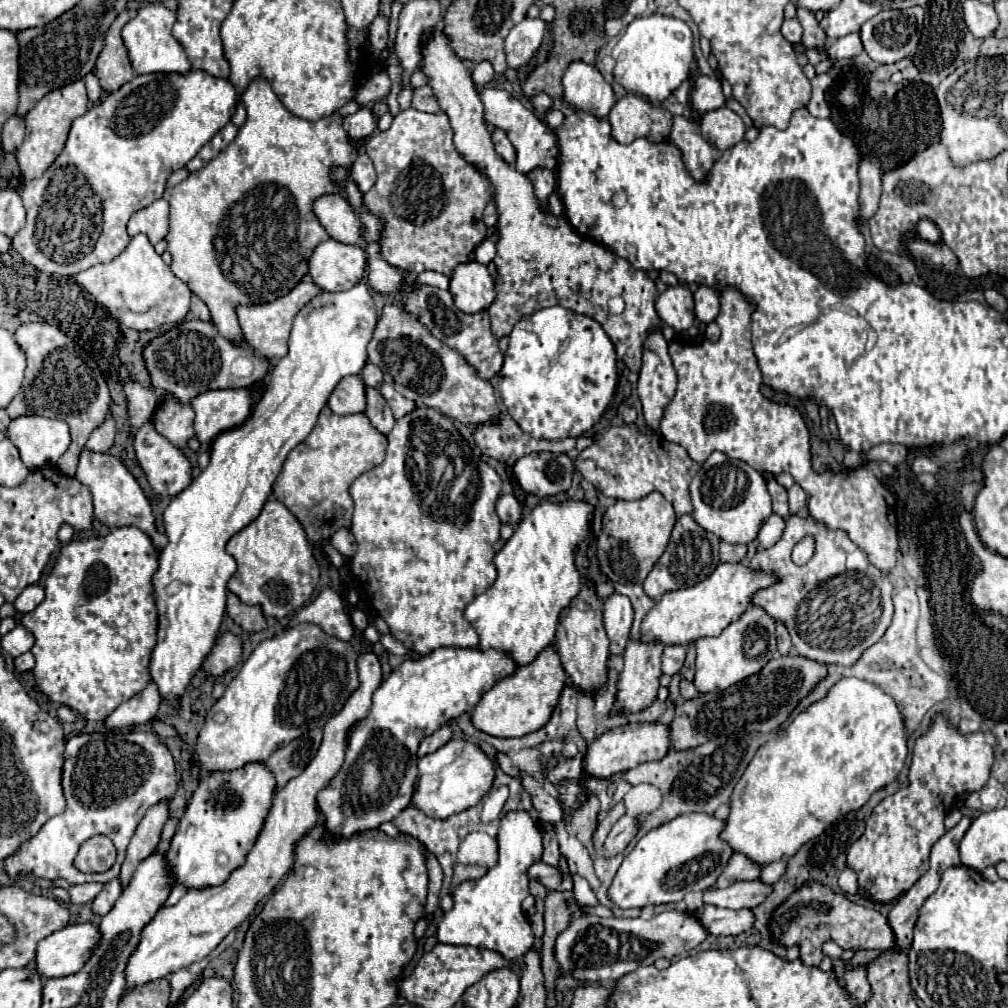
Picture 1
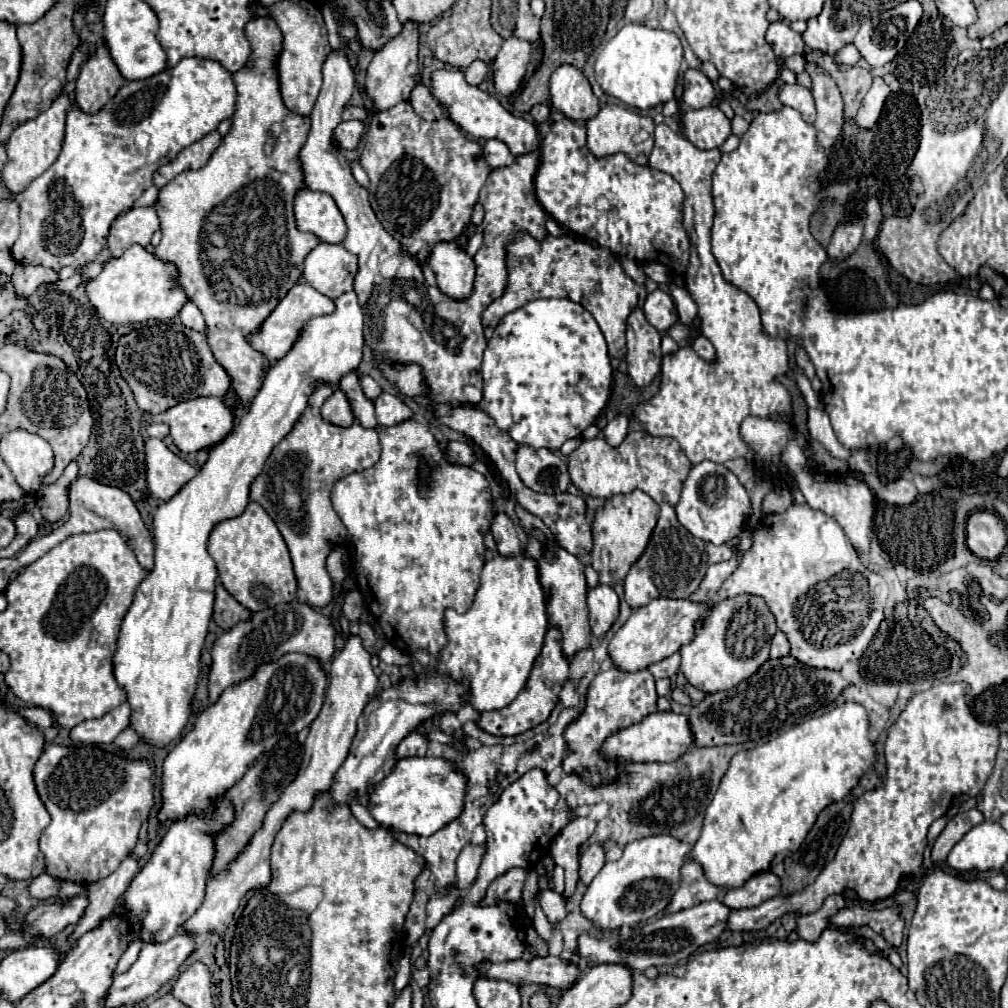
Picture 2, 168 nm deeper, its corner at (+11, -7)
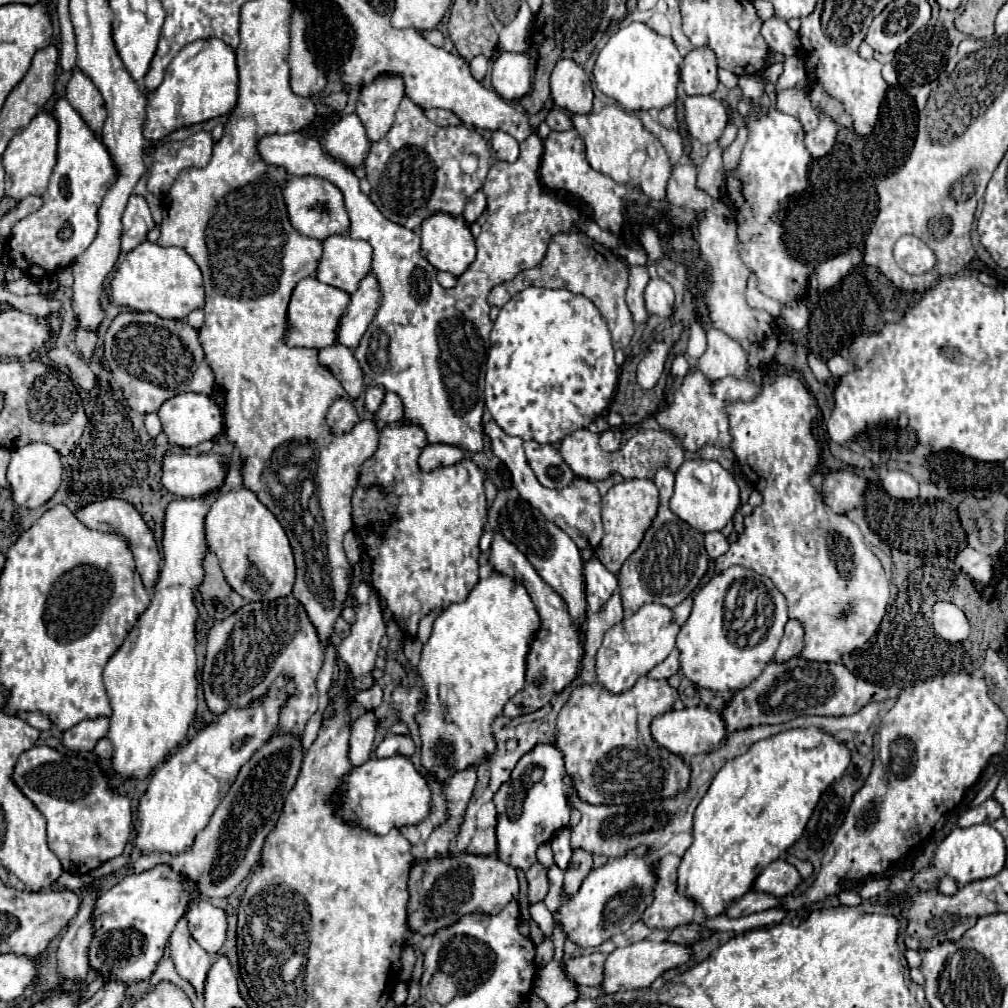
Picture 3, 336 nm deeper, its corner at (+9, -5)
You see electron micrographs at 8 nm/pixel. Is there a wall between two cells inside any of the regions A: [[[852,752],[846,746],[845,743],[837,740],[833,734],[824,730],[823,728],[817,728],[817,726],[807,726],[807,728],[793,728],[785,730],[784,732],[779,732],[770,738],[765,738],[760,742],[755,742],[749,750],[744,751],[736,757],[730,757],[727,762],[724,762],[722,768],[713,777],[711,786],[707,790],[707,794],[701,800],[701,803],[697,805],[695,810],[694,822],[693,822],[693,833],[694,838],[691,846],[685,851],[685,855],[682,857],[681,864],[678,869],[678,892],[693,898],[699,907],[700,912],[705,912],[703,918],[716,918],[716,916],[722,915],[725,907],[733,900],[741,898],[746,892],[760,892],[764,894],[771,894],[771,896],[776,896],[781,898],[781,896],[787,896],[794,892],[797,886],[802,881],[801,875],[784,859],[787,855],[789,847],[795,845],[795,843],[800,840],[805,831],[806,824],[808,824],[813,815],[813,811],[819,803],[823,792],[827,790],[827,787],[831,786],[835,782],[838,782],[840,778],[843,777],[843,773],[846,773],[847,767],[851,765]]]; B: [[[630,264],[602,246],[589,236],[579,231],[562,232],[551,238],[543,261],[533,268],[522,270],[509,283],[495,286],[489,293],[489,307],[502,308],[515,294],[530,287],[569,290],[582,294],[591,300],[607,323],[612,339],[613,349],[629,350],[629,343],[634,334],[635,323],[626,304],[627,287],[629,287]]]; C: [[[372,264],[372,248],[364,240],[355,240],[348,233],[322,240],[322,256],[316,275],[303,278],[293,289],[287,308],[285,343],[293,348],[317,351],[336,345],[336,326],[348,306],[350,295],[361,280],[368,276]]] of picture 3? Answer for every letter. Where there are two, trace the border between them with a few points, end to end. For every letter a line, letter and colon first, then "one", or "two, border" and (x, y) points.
A: two, border (783, 857), (780, 856), (774, 859), (754, 879), (751, 886), (752, 890)
B: one
C: two, border (315, 275), (322, 283), (338, 287), (349, 295)

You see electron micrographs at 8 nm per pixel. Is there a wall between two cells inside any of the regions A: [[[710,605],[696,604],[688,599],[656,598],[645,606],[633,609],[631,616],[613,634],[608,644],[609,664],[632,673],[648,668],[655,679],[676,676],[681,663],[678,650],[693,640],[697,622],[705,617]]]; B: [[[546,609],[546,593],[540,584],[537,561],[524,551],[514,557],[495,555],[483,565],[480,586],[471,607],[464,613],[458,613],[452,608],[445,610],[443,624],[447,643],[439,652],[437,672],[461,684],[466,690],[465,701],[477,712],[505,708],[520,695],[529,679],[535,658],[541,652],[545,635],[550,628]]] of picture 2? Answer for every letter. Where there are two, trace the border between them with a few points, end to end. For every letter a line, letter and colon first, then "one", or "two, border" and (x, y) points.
A: two, border (677, 651), (655, 661), (648, 668)
B: one

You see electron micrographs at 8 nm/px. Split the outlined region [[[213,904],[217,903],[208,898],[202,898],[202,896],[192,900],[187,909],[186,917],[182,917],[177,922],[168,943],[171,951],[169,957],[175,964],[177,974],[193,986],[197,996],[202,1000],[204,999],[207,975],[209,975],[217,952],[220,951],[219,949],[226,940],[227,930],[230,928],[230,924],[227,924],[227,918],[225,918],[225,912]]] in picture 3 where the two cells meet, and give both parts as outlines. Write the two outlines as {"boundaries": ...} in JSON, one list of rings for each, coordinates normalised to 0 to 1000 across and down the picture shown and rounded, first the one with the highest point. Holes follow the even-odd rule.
{"boundaries":[[[[198,889],[188,895],[185,906],[187,923],[192,931],[210,948],[215,948],[224,933],[224,926],[228,917],[225,917],[223,905],[206,891]]],[[[181,910],[168,931],[169,947],[178,969],[188,974],[195,988],[202,991],[203,974],[213,948],[205,946],[187,923],[186,912]]]]}

